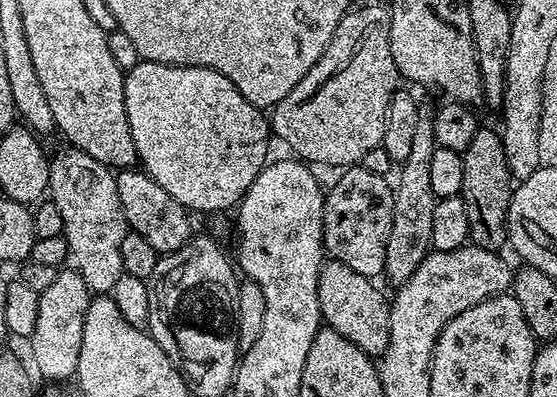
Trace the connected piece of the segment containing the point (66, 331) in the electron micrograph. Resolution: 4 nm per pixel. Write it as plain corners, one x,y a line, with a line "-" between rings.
75,268
59,270
57,280
39,294
37,325
29,339
31,358
47,378
75,378
77,360
81,360
81,335
85,333
85,312
89,312
93,293

